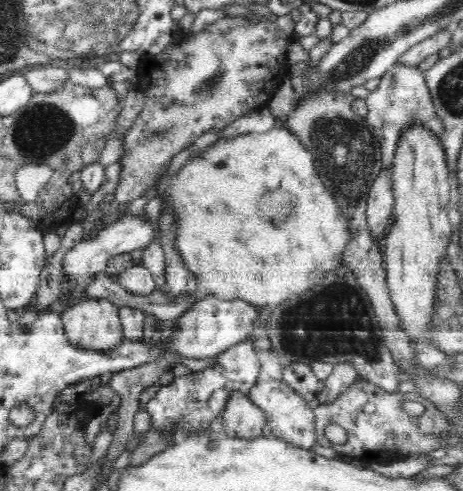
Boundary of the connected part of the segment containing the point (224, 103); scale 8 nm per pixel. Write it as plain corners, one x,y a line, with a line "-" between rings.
245,16
218,18
203,30
190,31
186,41
171,42
157,54
141,54
136,88
143,91
145,104
143,110
135,118
135,124
125,134
125,147
121,159
119,183
113,193
113,207
126,205
142,198
151,184
155,184
161,176
161,170
169,166
174,156
181,150
189,148
204,133
223,131
241,116
248,115
267,105
272,96
271,91
289,76
289,60
287,50
290,37
268,17
261,20

